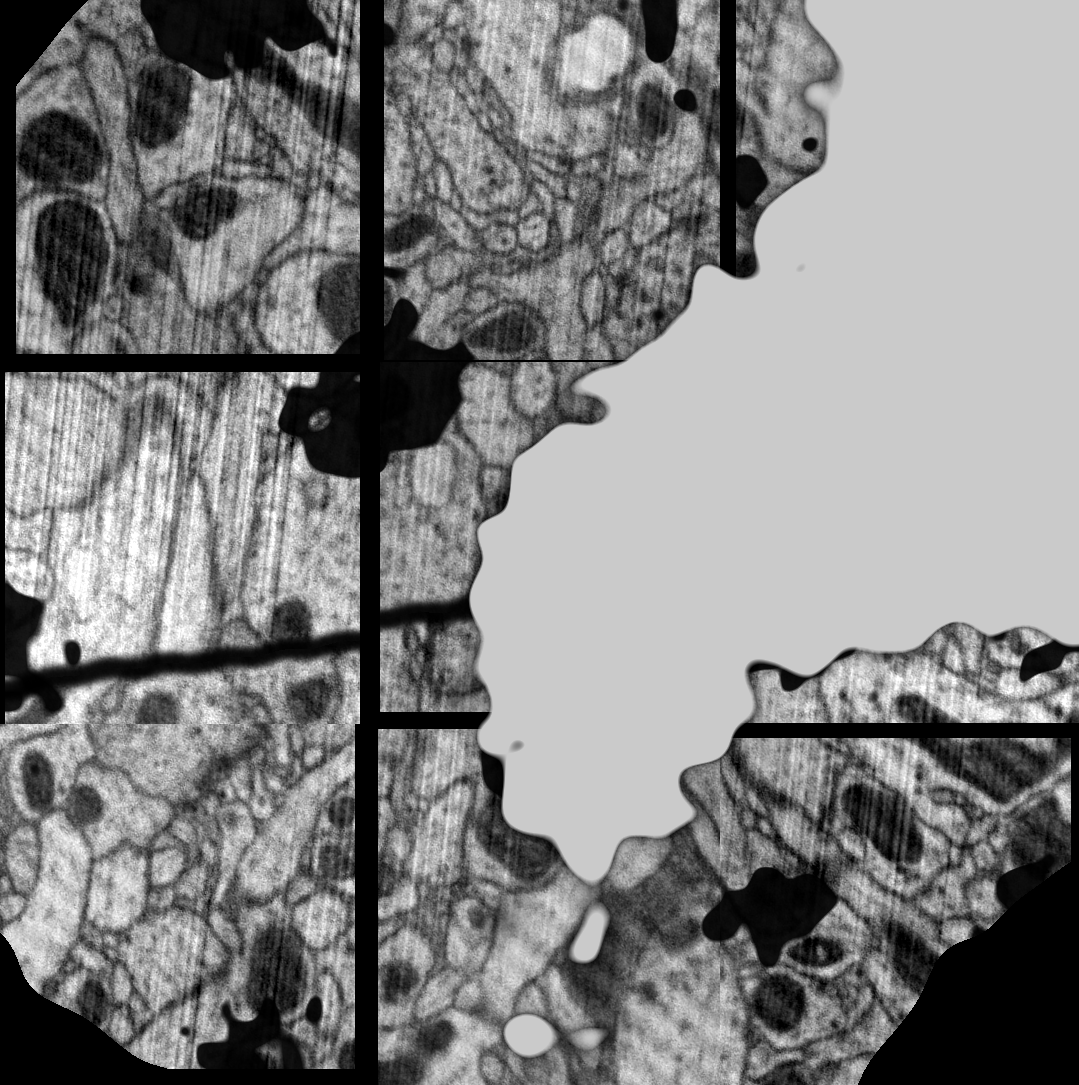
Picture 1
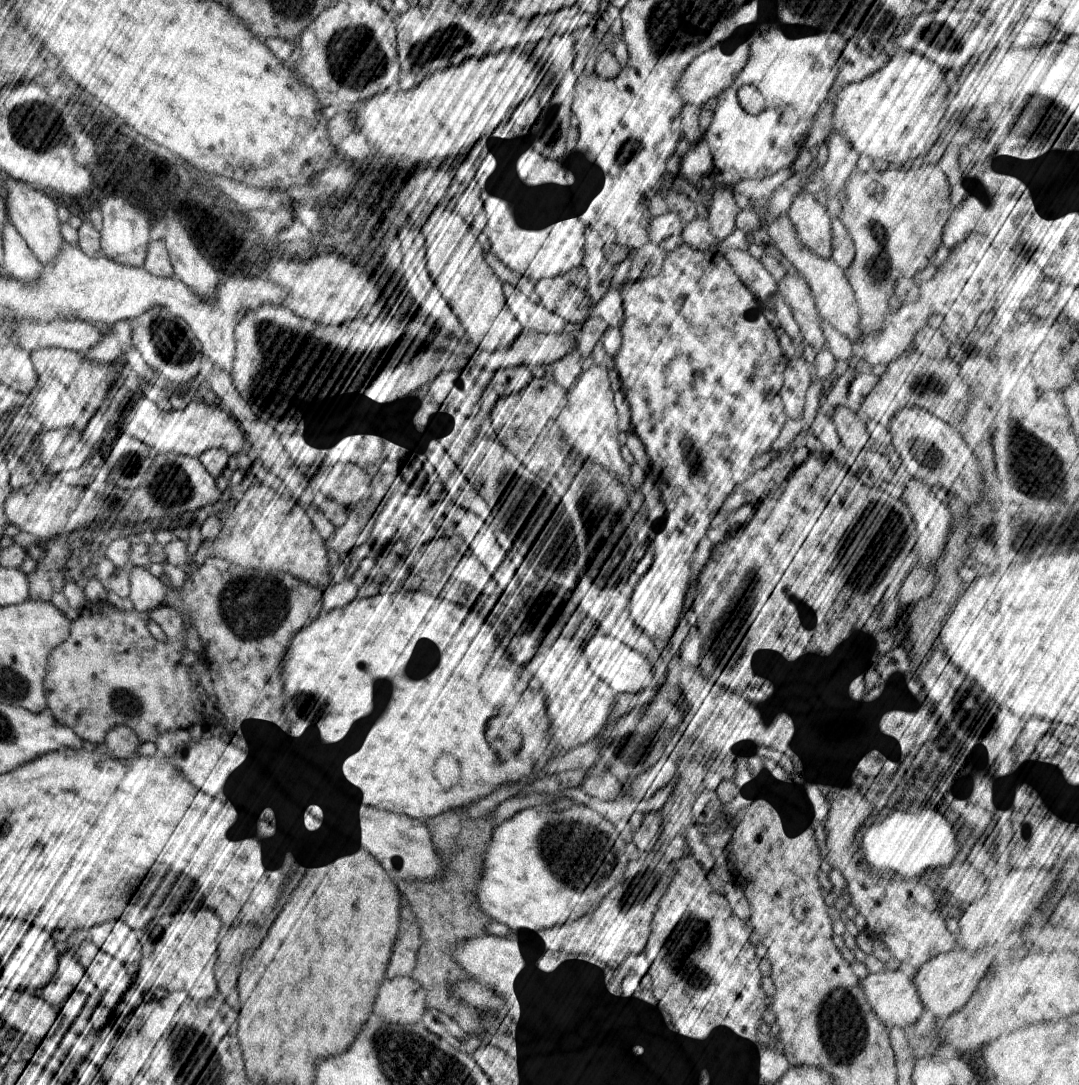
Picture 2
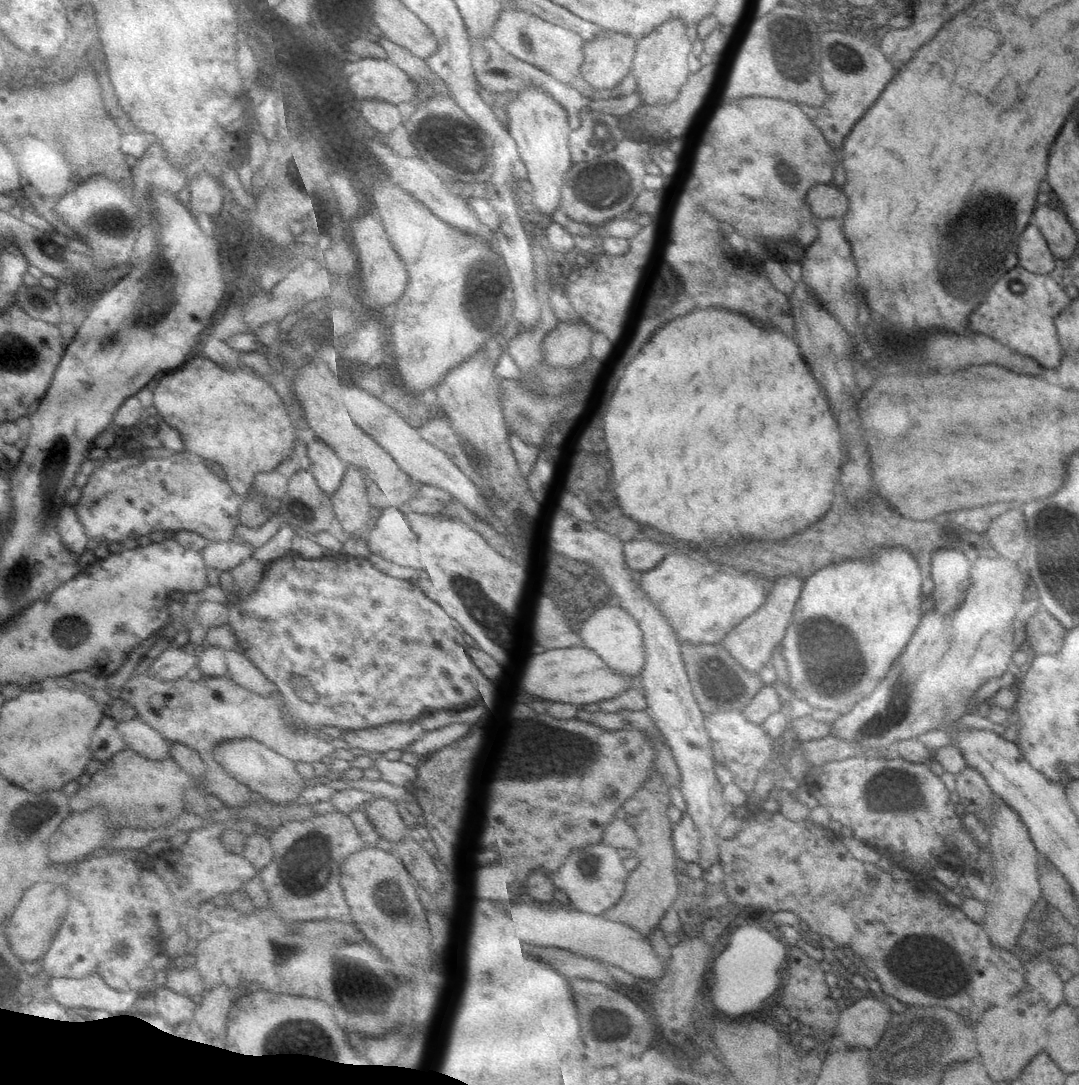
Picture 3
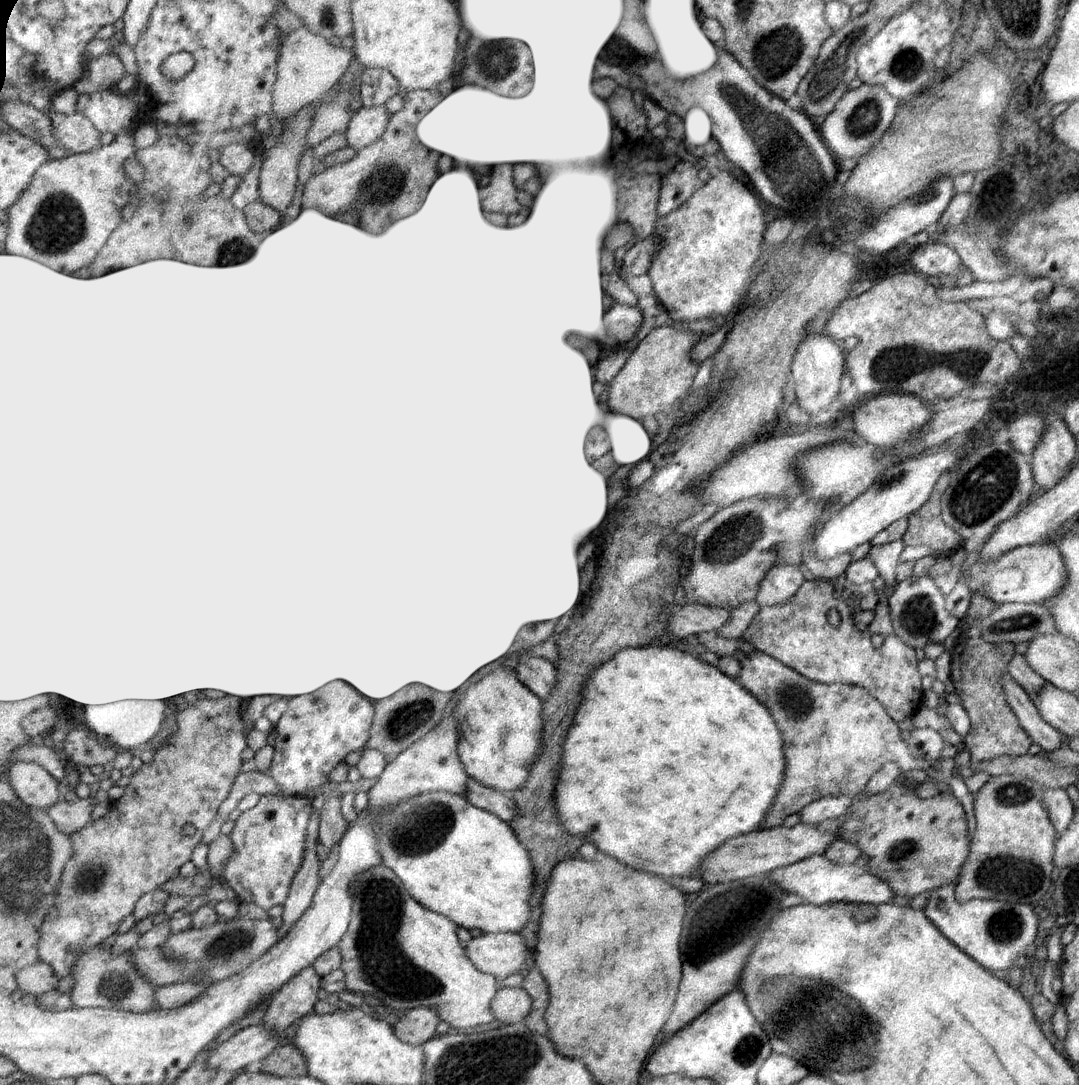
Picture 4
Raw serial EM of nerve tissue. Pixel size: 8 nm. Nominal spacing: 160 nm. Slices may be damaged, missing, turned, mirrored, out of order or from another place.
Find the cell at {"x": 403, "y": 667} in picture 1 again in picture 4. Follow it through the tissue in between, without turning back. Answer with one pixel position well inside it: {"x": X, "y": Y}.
{"x": 796, "y": 633}

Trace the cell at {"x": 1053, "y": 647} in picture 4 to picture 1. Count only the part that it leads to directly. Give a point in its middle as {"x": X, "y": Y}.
{"x": 318, "y": 919}

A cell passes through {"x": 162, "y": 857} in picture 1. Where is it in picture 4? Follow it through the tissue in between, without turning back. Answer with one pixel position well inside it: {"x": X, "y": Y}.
{"x": 1056, "y": 803}

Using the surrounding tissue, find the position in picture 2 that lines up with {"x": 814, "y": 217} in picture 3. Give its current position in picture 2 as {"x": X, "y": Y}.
{"x": 138, "y": 730}

